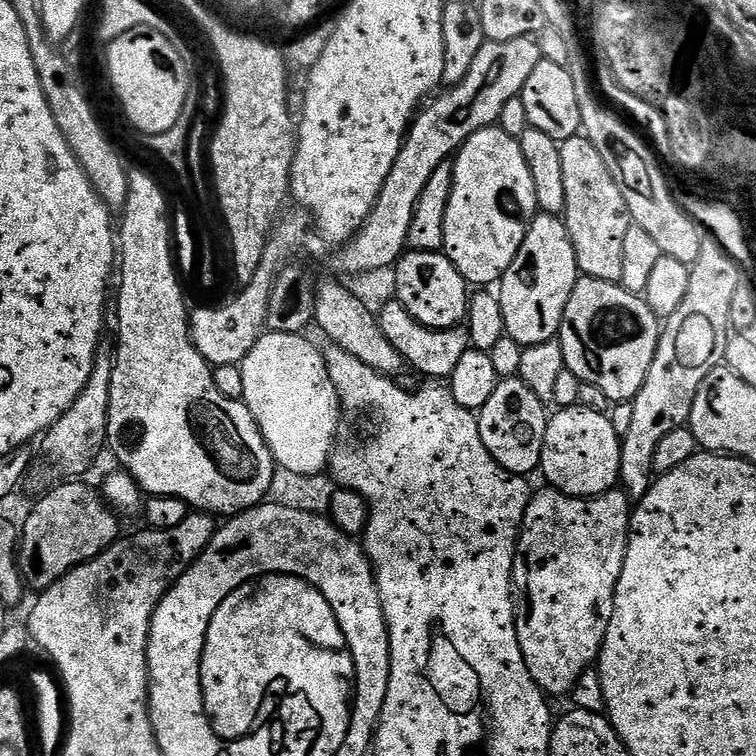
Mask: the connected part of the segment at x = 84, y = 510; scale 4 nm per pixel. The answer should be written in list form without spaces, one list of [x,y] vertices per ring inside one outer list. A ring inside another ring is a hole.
[[[60,482],[57,488],[52,488],[32,508],[32,513],[24,520],[24,528],[18,532],[18,551],[16,565],[20,567],[20,576],[29,589],[43,590],[49,588],[56,580],[61,580],[72,568],[93,560],[111,544],[121,539],[120,524],[117,513],[113,511],[107,500],[99,491],[96,492],[84,482]]]

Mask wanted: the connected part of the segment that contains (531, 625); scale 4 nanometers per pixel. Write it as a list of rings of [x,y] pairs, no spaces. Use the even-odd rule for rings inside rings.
[[[545,487],[545,492],[537,491],[528,502],[528,509],[520,523],[516,555],[518,559],[512,565],[514,577],[514,599],[516,601],[516,633],[518,646],[522,650],[522,658],[526,662],[526,670],[530,670],[532,681],[539,686],[540,691],[552,696],[567,697],[578,682],[578,678],[586,669],[593,667],[599,661],[600,651],[606,638],[606,630],[610,626],[610,618],[614,610],[614,594],[618,586],[618,578],[622,574],[622,566],[628,549],[628,526],[630,523],[630,497],[623,490],[609,490],[601,496],[565,496],[555,488]]]

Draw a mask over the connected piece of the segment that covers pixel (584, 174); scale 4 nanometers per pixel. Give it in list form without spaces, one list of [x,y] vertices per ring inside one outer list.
[[[577,134],[560,145],[562,178],[566,189],[566,206],[562,219],[576,251],[576,266],[583,275],[605,280],[611,284],[622,278],[622,242],[632,225],[626,198],[618,190],[618,182],[610,178],[602,154],[584,137]]]

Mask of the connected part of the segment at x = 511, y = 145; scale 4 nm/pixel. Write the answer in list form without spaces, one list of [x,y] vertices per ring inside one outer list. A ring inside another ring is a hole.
[[[498,126],[491,128],[483,128],[478,130],[467,140],[454,157],[452,164],[452,173],[454,174],[454,182],[452,183],[452,193],[450,194],[450,202],[446,210],[446,226],[444,227],[444,250],[443,253],[448,257],[450,262],[454,262],[454,266],[461,272],[464,279],[472,286],[492,286],[495,285],[504,276],[504,272],[510,266],[510,262],[514,262],[514,258],[518,254],[518,250],[524,241],[524,233],[526,231],[526,222],[531,221],[532,217],[537,215],[536,195],[534,194],[534,178],[530,178],[530,166],[526,166],[526,158],[522,158],[522,150],[520,149],[519,139],[510,134],[506,134]]]

